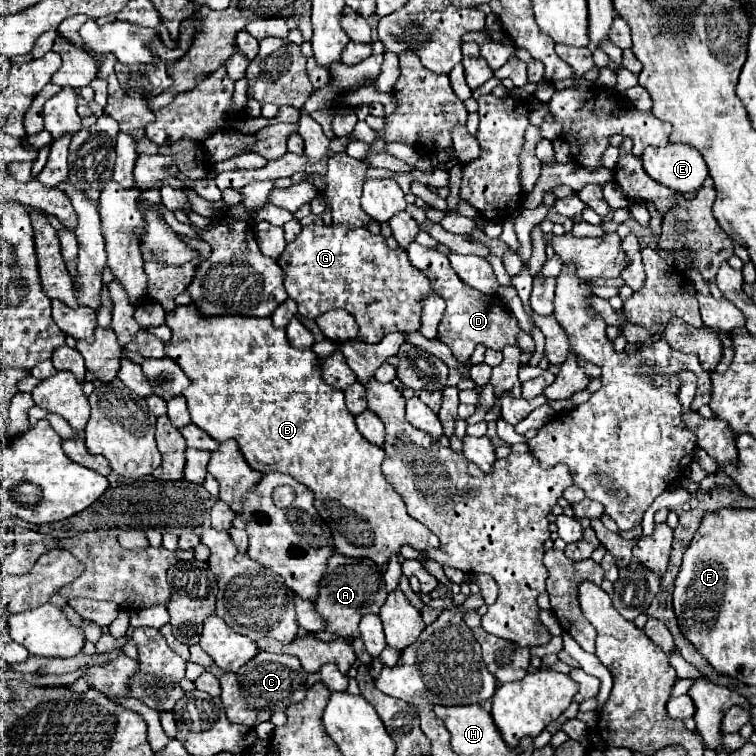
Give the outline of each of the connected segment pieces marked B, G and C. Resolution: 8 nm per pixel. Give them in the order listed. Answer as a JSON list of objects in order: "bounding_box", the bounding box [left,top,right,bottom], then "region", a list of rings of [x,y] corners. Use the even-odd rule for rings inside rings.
[{"bounding_box":[166,305,438,569],"region":[[[182,305],[176,307],[172,313],[166,315],[166,325],[172,331],[172,339],[166,345],[166,355],[172,357],[174,361],[178,361],[178,365],[182,365],[182,371],[190,377],[192,387],[188,387],[184,391],[184,397],[188,401],[188,411],[192,417],[192,423],[196,423],[200,429],[204,429],[210,437],[214,437],[216,441],[224,441],[224,439],[236,439],[238,447],[242,451],[242,455],[246,457],[248,465],[258,471],[258,473],[270,473],[270,471],[280,471],[280,473],[288,473],[292,475],[296,481],[300,481],[302,485],[306,485],[312,493],[314,493],[314,507],[320,513],[322,519],[326,519],[326,525],[332,531],[334,537],[334,551],[338,555],[344,557],[356,557],[356,559],[372,559],[380,569],[386,567],[386,563],[390,561],[390,557],[398,555],[400,549],[404,545],[410,545],[416,551],[426,551],[428,547],[438,547],[438,537],[432,535],[426,527],[422,527],[418,521],[414,521],[408,513],[406,513],[406,505],[402,501],[402,497],[394,491],[394,487],[388,483],[388,479],[384,477],[380,465],[384,461],[384,449],[378,445],[368,443],[358,431],[356,431],[356,423],[354,423],[354,415],[350,415],[350,411],[344,405],[344,393],[340,389],[330,387],[320,373],[320,361],[316,357],[316,353],[312,349],[296,349],[288,343],[286,339],[286,331],[284,329],[276,329],[272,327],[270,319],[256,319],[256,317],[232,317],[232,315],[224,315],[224,317],[202,317],[198,315],[196,307],[190,305]]]},{"bounding_box":[278,225,432,343],"region":[[[310,225],[300,231],[300,235],[286,245],[284,253],[278,257],[286,279],[286,293],[296,301],[298,313],[316,319],[330,309],[346,309],[356,317],[360,327],[358,339],[364,343],[378,343],[386,333],[392,331],[416,331],[420,327],[420,299],[432,293],[430,281],[422,271],[418,271],[406,257],[404,249],[388,249],[382,235],[372,235],[368,229],[348,229],[348,227],[324,227]]]},{"bounding_box":[220,651,318,727],"region":[[[258,651],[254,659],[244,663],[238,673],[224,673],[220,677],[222,703],[226,715],[234,723],[244,723],[256,727],[262,721],[268,721],[272,713],[286,711],[290,705],[300,703],[306,697],[306,691],[318,681],[318,675],[302,671],[300,659],[292,655],[276,655],[268,651]]]}]

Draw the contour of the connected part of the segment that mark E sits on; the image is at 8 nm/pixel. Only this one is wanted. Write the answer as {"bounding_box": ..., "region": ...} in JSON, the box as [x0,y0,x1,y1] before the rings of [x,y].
{"bounding_box":[642,143,708,193],"region":[[[668,143],[660,149],[646,149],[642,155],[644,171],[658,183],[676,193],[692,193],[702,187],[708,167],[702,155],[688,145]]]}

